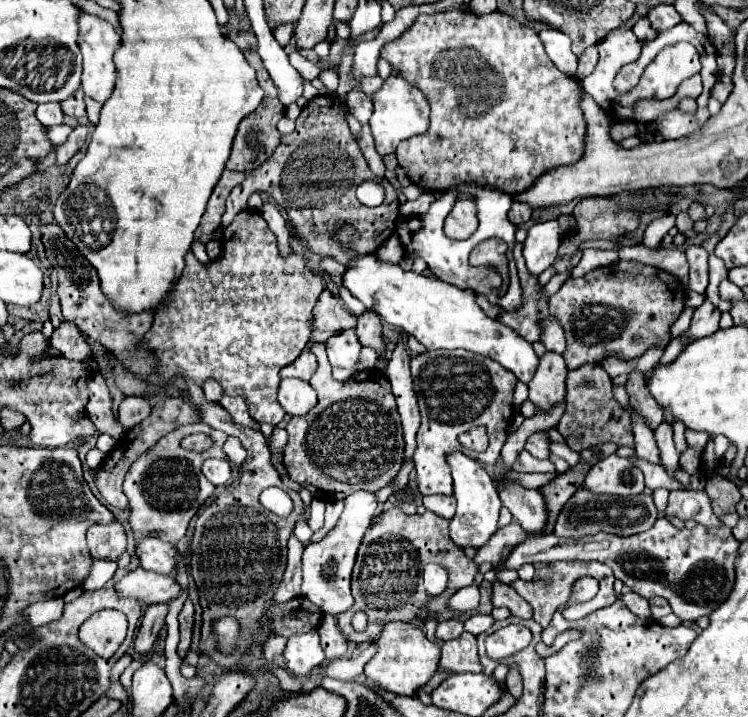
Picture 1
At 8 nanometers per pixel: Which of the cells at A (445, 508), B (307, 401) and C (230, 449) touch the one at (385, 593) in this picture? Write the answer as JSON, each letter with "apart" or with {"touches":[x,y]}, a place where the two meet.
{"A":{"touches":[438,515]},"B":"apart","C":"apart"}

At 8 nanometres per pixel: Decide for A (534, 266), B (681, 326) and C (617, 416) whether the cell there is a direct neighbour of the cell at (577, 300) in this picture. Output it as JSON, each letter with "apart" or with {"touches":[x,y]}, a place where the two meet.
{"A":"apart","B":{"touches":[674,322]},"C":{"touches":[583,364]}}

